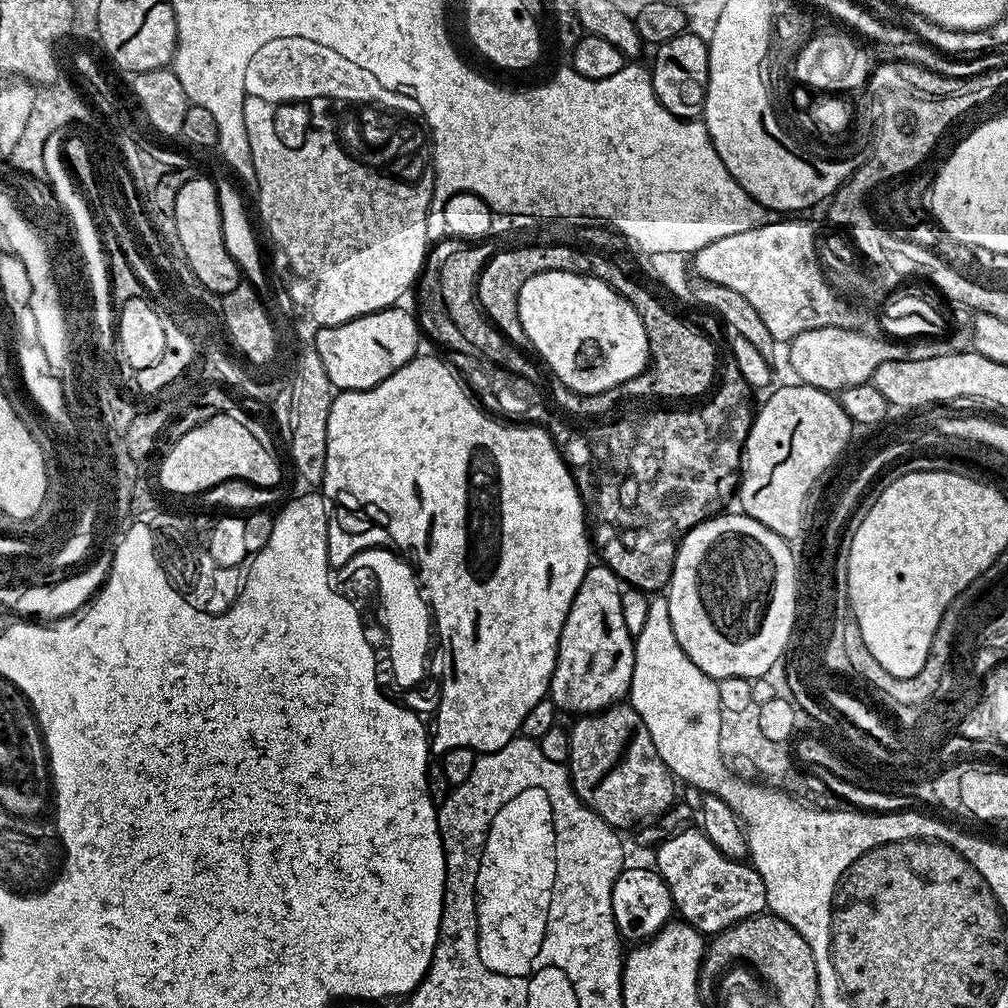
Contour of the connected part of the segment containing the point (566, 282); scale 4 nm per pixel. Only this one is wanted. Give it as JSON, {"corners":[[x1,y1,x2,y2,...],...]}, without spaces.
{"corners":[[539,272,534,274,534,278,530,278,522,286,522,290,518,294,518,318,522,330,526,330,526,338,529,345,548,363,548,368,553,377,562,381,570,390,577,392,580,396,601,395,611,393,616,390,620,384,628,379,634,378,640,372,643,372,649,364,649,353,647,344,646,330,642,326,642,318,638,314,638,310,634,310,634,306,611,288,606,282,598,279,596,276,580,275,572,272]]}

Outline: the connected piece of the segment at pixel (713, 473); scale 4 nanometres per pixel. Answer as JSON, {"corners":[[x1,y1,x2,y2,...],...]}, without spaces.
{"corners":[[728,358,725,359,725,364,723,361,719,365,718,383,715,385,714,391,699,402,665,403,663,399,637,399,635,402,625,403,625,408,618,410,616,408,604,420,606,421,605,424,592,424,589,428,580,428,577,432,564,432,561,436,558,436,559,443,562,445,564,462,568,465,568,471,572,474,572,481,576,484,580,501,584,503,586,524,590,529,590,540,595,551,599,553,602,550,622,550,630,544,631,536,638,534,638,532,644,532,644,530,648,532,648,538,650,538,648,548,656,548,658,542,680,542,691,528,698,526,703,520,710,520,713,516,723,513,727,509,724,507,727,506,728,499,731,496,733,499,738,492,738,473,742,468,744,443,748,441,754,419,752,396,754,396,754,390,746,382,746,378,742,378,742,370,738,370,734,361]]}

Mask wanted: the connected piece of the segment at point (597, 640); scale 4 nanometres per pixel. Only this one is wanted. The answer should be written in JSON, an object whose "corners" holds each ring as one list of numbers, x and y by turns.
{"corners":[[593,563,582,578,582,586,578,586,578,594,574,594,574,602,562,626,554,674,548,684,550,699,561,713,572,711,575,714,600,712,621,703,632,690,635,653,634,638,630,630,626,630,626,622,622,618,622,581,610,571,607,564]]}

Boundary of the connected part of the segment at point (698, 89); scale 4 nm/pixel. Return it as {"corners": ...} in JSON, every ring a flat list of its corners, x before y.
{"corners":[[685,30,679,36,670,38,670,42,659,45,655,52,656,57,653,58,652,64,650,63,650,71,658,102,679,120,695,120,703,117,710,74,708,42]]}

